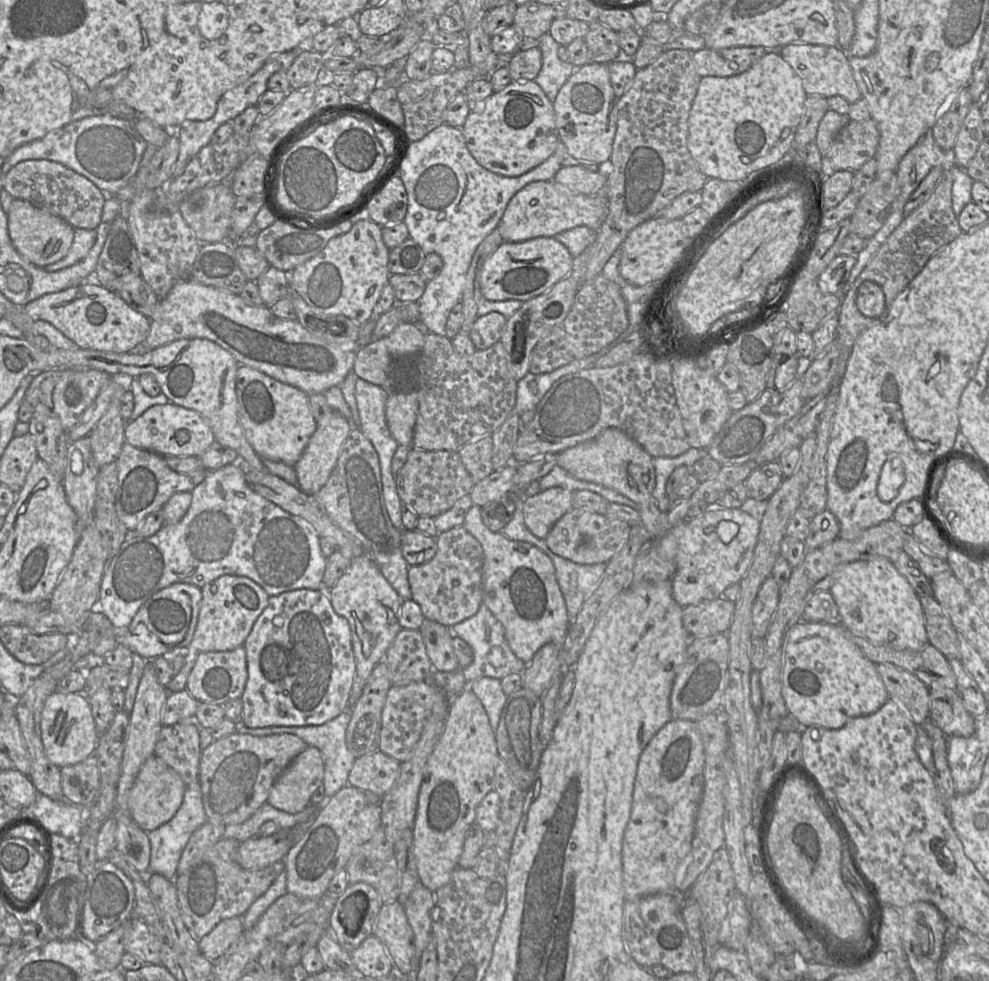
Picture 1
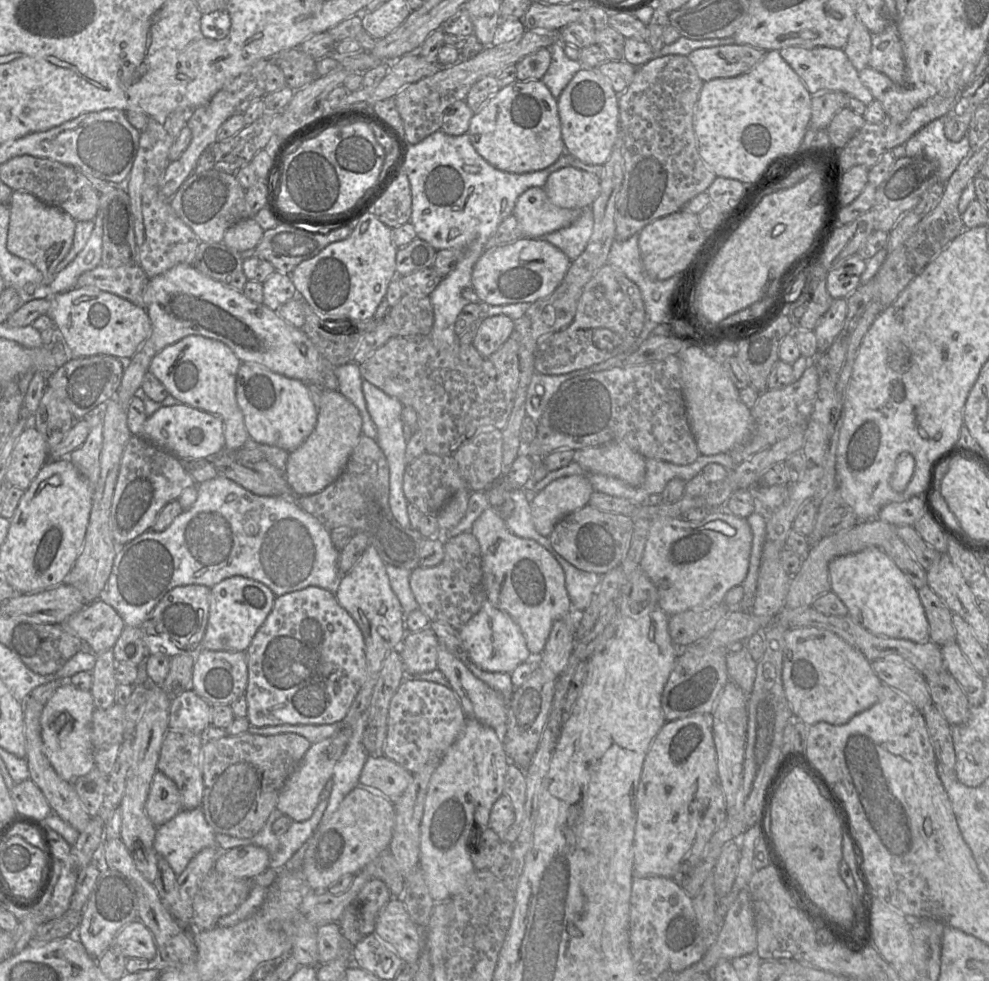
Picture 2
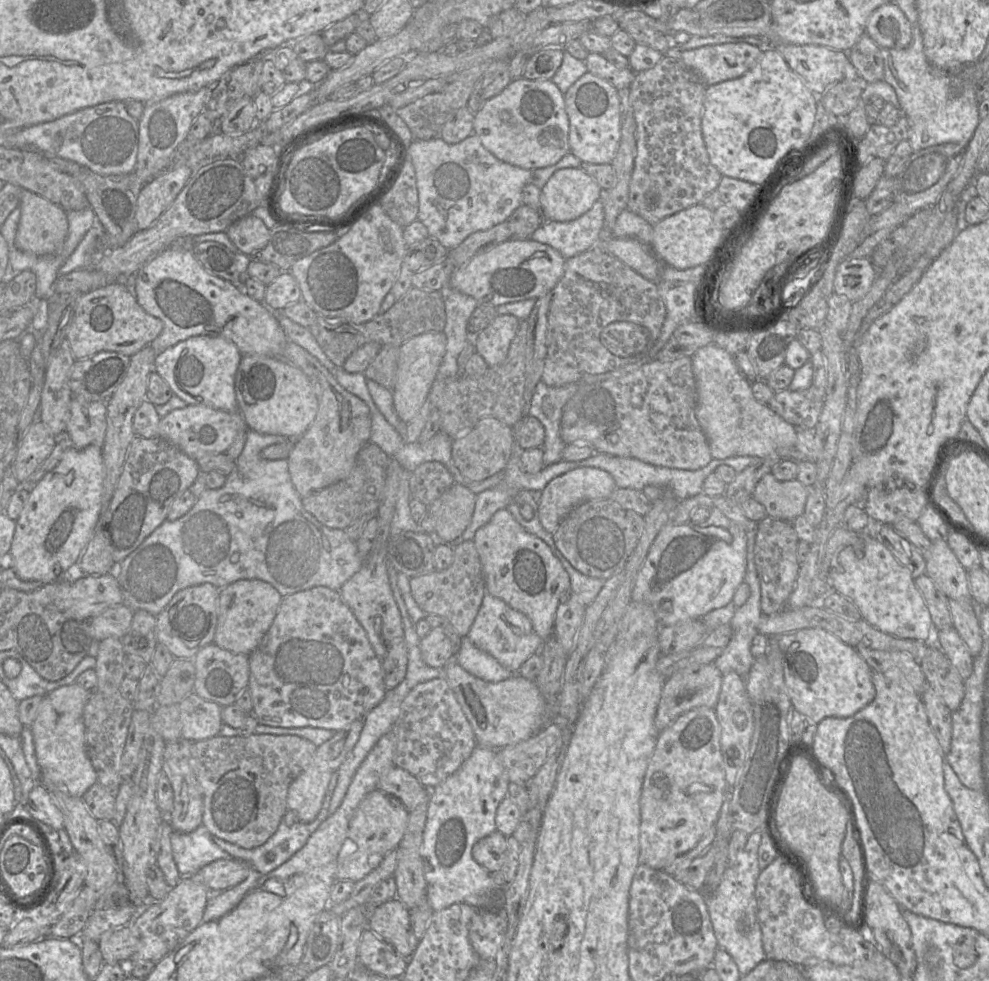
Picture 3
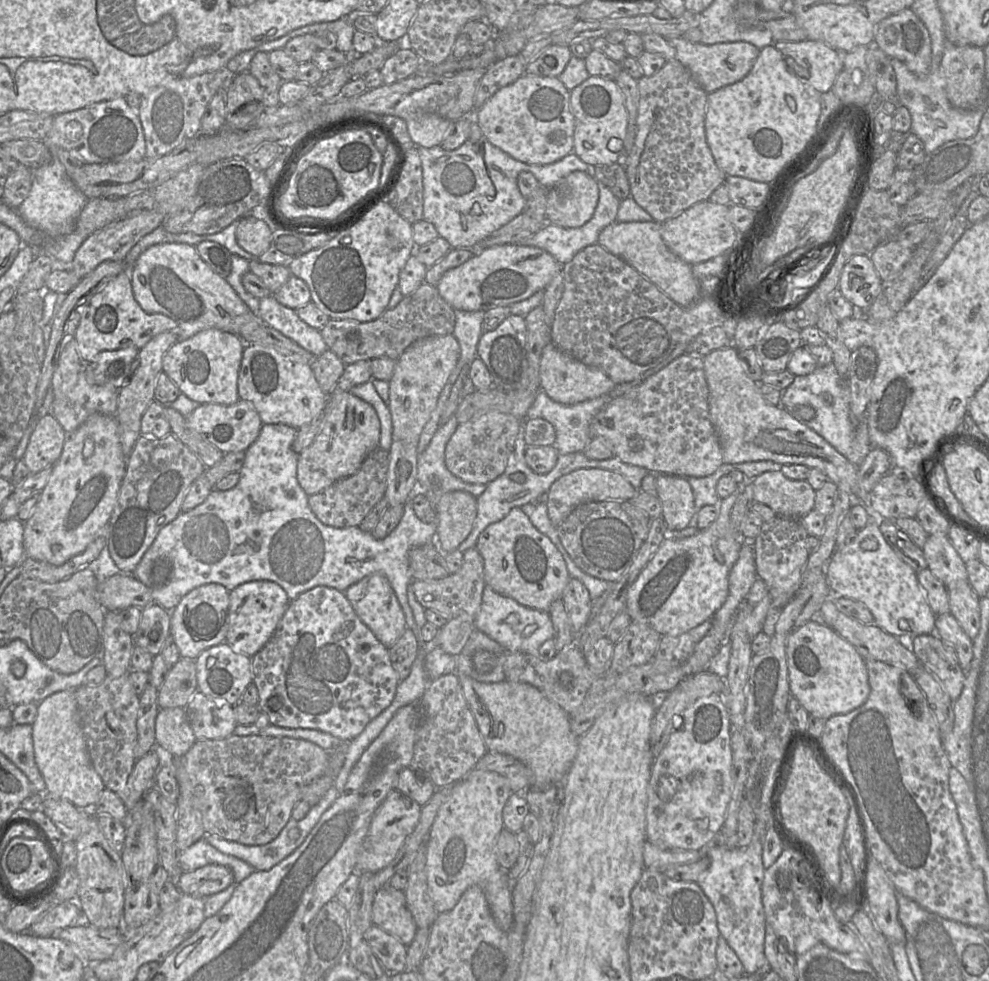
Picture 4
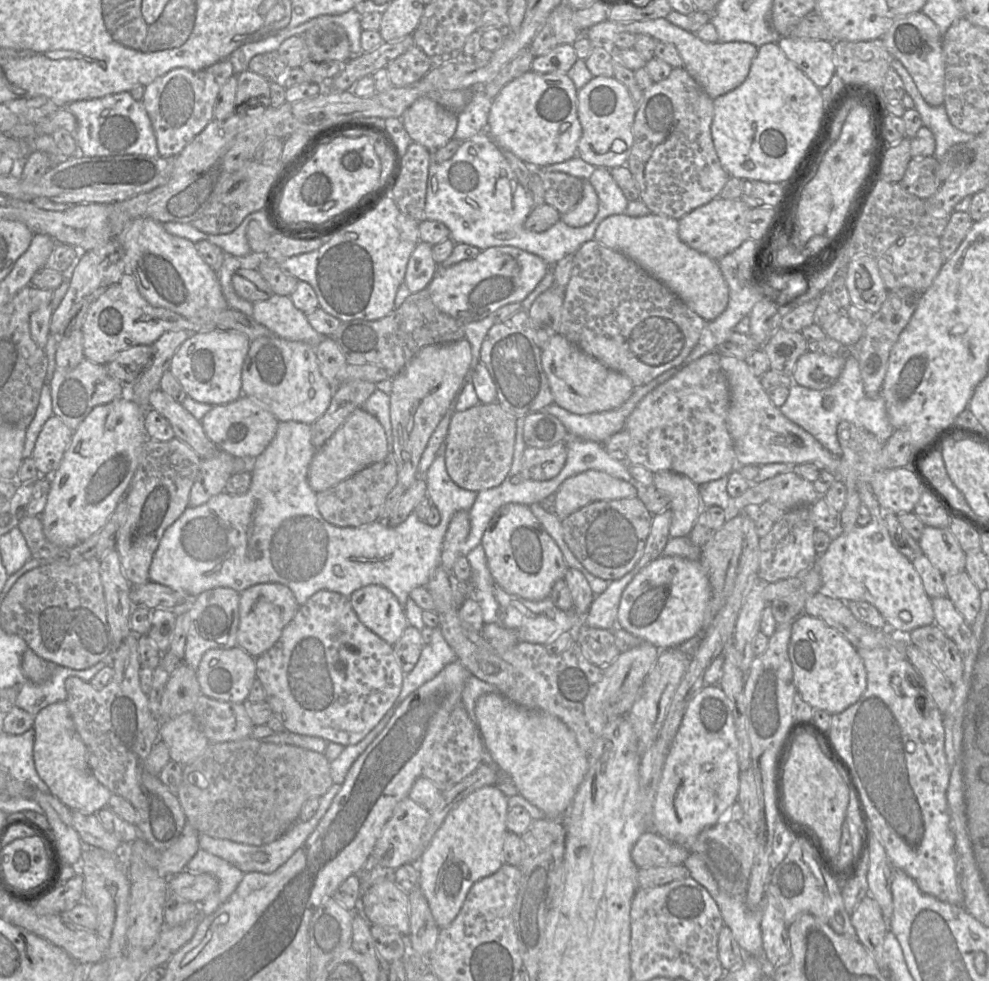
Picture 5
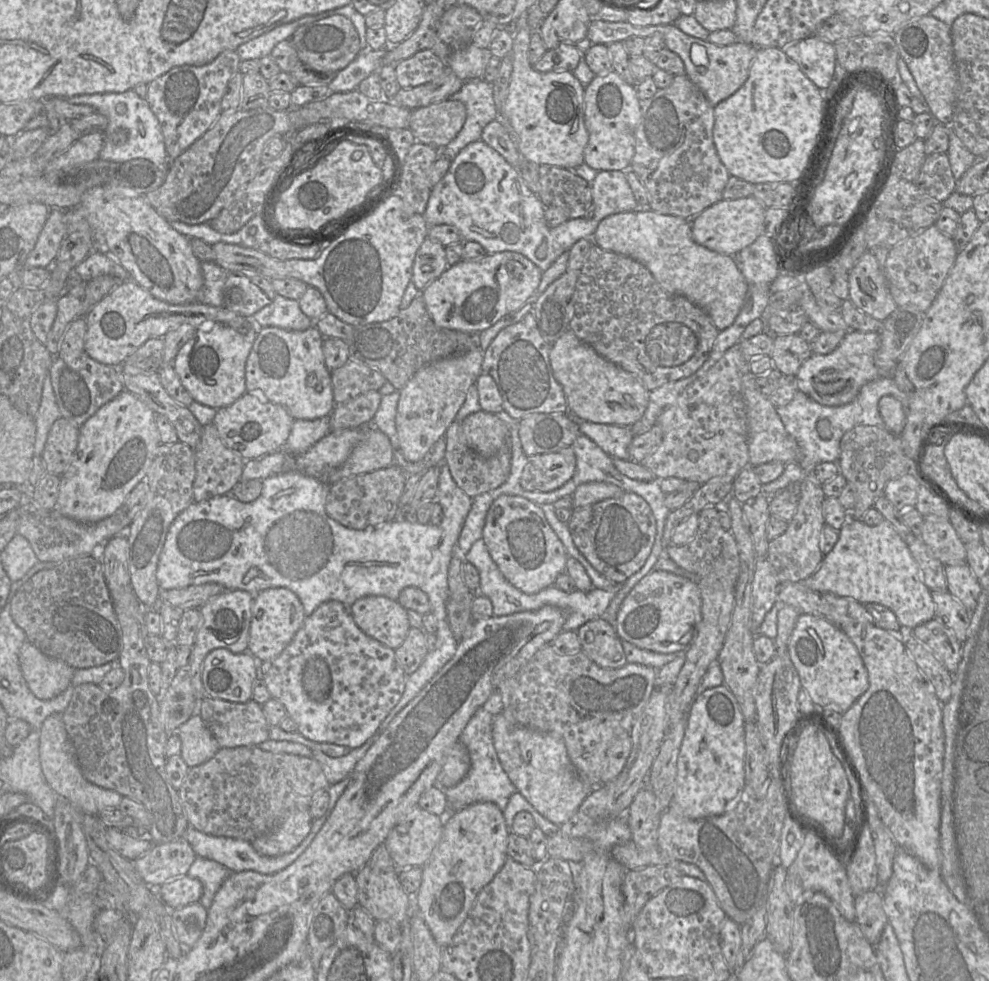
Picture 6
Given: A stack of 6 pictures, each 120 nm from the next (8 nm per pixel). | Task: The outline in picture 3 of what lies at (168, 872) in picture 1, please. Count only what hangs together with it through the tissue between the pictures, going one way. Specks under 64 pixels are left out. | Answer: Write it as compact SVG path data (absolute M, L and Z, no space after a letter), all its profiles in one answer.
M203 824L189 833L174 830L171 846L175 864L182 877L194 875L215 860L233 858L213 841L213 835Z

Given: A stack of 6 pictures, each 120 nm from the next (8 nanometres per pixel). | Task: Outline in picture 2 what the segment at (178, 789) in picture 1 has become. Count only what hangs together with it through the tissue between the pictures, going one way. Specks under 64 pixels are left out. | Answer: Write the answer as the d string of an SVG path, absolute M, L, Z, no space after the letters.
M156 771L145 803L145 812L152 823L159 827L181 810L182 800L177 785L163 772Z

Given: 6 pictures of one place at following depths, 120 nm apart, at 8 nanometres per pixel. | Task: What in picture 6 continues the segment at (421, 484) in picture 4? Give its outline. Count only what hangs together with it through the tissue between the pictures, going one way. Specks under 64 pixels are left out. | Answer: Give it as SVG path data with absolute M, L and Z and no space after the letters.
M444 461L439 465L440 474L435 502L439 503L443 510L443 523L445 529L454 522L462 525L471 509L472 498L462 491L453 480L449 467Z

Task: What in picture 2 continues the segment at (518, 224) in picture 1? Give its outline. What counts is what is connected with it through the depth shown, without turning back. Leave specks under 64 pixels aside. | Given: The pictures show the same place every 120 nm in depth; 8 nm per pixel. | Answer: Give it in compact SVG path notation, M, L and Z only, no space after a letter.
M531 187L522 193L514 206L522 237L541 238L572 224L583 209L566 209L555 206L544 188Z

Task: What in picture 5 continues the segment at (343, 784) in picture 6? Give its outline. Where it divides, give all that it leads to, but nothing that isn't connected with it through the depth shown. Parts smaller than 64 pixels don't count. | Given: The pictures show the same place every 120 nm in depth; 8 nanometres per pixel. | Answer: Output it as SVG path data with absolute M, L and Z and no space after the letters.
M333 783L328 791L320 797L319 807L311 819L306 822L296 821L272 843L261 846L247 845L231 840L213 838L205 834L199 833L199 848L224 859L236 868L240 869L243 873L260 872L263 874L271 874L276 871L280 866L282 866L312 834L322 817L327 812L328 808L330 807L334 797L337 795L341 788L342 785Z

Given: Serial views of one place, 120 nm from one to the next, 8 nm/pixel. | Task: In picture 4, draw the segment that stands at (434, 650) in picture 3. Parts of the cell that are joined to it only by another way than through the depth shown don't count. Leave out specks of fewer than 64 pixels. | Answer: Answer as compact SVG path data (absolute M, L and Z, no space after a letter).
M458 616L447 620L438 630L433 644L450 655L460 654L470 634L476 629L474 620L475 618L470 616Z

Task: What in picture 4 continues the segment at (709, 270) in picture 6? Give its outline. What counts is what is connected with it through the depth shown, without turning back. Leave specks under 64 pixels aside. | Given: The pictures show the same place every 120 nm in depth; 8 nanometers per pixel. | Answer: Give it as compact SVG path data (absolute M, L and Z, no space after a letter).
M615 221L600 232L597 243L630 264L682 308L688 308L700 297L698 281L693 275L692 265L681 260L666 246L660 229L661 223L656 221Z

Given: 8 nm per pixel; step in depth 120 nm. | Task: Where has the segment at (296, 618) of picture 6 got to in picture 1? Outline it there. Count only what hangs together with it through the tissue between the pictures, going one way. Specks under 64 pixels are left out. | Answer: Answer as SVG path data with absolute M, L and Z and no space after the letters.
M224 575L203 586L202 603L193 639L187 649L184 666L173 675L166 686L169 692L186 689L188 676L200 653L210 651L231 651L243 646L254 623L267 607L270 596L256 582L248 577Z

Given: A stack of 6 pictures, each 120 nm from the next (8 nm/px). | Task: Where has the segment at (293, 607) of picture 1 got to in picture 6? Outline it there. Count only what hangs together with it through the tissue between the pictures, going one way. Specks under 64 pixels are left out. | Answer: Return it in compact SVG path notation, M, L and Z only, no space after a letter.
M329 600L320 604L311 615L305 617L301 628L297 631L292 641L277 657L258 663L258 678L264 680L271 697L279 700L285 706L288 716L295 721L298 732L305 738L315 742L333 743L355 749L362 746L375 734L382 721L399 702L404 692L408 675L404 673L398 664L394 650L367 636L359 629L353 619L350 607L336 600Z

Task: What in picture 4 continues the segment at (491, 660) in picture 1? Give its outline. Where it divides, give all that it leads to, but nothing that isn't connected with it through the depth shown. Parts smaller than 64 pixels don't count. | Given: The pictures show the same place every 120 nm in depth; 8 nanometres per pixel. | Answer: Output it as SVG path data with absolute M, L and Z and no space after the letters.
M487 585L484 587L482 603L475 616L474 624L476 630L497 642L503 650L510 652L537 654L539 647L554 636L554 628L548 611L523 606L512 598L498 594Z

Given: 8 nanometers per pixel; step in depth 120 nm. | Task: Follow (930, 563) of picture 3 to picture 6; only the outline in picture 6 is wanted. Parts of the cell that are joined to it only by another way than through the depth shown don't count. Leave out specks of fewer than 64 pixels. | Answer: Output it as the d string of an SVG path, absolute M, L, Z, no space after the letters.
M924 517L920 538L930 553L944 565L966 563L965 543L949 519Z

